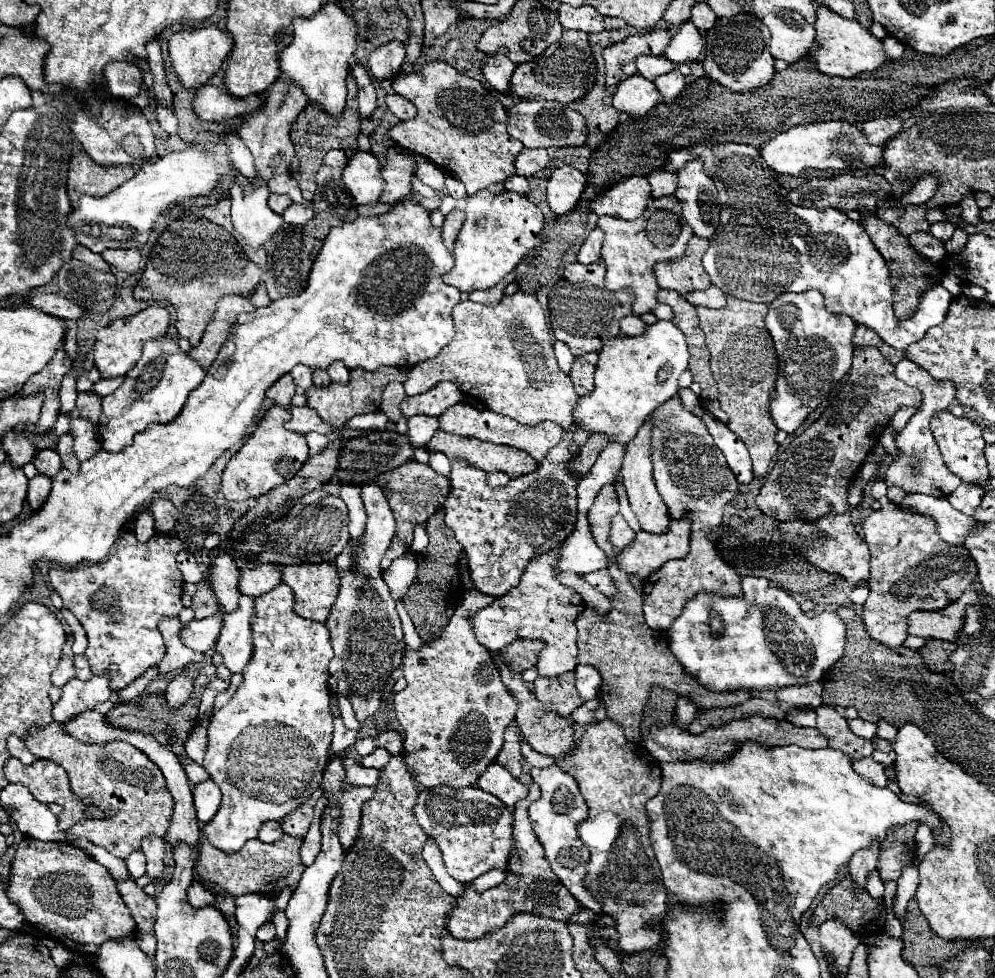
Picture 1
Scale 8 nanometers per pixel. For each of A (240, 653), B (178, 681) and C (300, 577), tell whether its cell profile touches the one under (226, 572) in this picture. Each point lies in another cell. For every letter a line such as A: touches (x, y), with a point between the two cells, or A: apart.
A: touches (233, 610)
B: apart
C: apart

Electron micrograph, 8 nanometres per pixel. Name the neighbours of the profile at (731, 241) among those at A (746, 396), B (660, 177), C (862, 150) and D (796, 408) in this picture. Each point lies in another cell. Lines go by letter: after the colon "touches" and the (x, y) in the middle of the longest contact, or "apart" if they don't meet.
A: touches (747, 300)
B: touches (669, 170)
C: touches (766, 163)
D: touches (823, 301)

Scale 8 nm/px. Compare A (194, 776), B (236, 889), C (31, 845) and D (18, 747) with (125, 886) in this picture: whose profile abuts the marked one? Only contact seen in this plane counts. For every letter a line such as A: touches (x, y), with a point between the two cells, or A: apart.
A: apart
B: apart
C: touches (127, 906)
D: apart

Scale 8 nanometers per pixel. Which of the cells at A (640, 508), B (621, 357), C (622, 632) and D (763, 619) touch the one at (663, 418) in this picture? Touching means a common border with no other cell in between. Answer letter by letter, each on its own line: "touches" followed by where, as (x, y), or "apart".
A: touches (652, 470)
B: touches (660, 404)
C: touches (643, 616)
D: touches (707, 592)

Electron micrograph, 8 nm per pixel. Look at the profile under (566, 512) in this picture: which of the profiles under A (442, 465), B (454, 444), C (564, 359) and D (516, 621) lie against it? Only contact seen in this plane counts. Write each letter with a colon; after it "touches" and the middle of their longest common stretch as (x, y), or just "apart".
A: touches (450, 471)
B: touches (471, 465)
C: apart
D: touches (524, 571)

